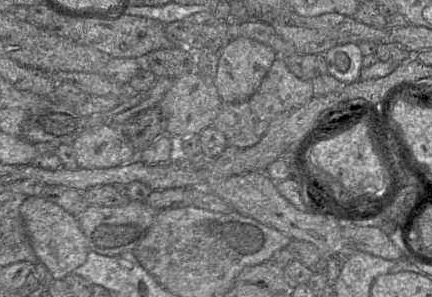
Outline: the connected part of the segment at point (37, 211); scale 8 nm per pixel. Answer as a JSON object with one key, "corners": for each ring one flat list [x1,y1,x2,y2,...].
{"corners":[[40,196,27,197,20,213,38,262,48,268,54,280,63,280,85,263,91,250,76,217]]}

